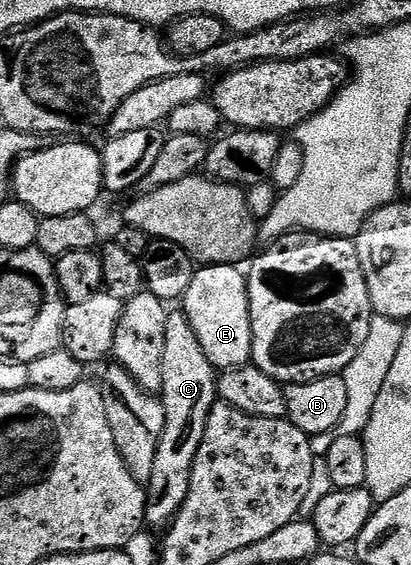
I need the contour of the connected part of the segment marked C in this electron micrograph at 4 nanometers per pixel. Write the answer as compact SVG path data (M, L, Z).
M170 311L167 318L167 343L163 346L163 386L159 393L159 399L165 408L165 429L159 442L159 454L155 454L155 470L147 485L148 500L145 505L145 523L150 529L168 529L189 494L191 470L199 454L203 434L207 430L207 418L219 402L217 378L218 373L211 362L207 362L207 354L203 354L203 346L199 346L199 338L195 338L195 330L184 311Z

